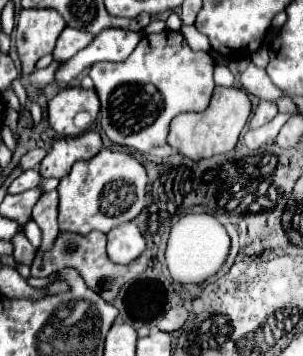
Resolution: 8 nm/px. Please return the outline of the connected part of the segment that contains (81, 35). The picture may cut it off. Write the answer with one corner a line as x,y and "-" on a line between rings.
66,27
62,31
62,35
58,37
56,41
56,47
54,47
54,61
66,61
70,59
72,55
76,55
82,47
86,47
90,43
92,35
86,35
84,31
74,31
70,27

